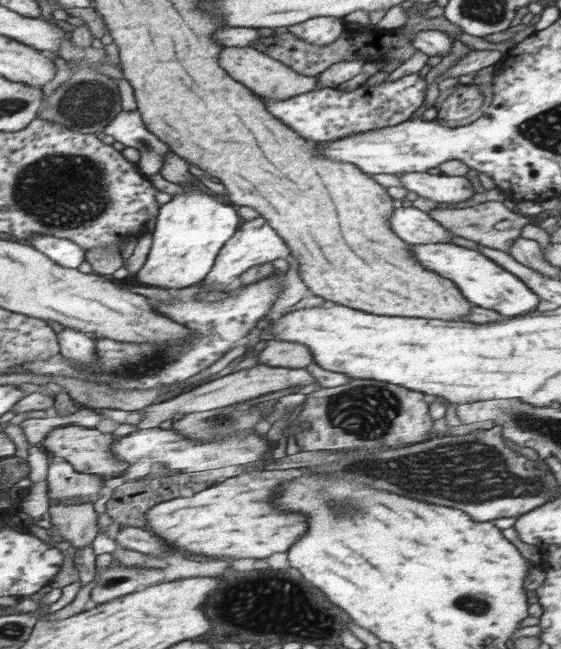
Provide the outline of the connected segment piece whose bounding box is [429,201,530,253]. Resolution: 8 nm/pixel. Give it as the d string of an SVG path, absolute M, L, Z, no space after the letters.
M487 201L467 208L447 208L445 206L444 210L440 210L436 207L434 210L430 210L429 214L433 216L434 220L442 224L442 227L448 229L451 234L507 253L509 253L508 249L511 242L520 236L524 226L530 224L528 216L514 214L500 201Z

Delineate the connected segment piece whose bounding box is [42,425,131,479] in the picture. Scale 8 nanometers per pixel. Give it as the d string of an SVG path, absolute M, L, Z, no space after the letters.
M72 425L58 428L54 433L50 434L42 443L42 446L52 456L65 458L71 462L76 470L86 474L99 474L104 478L118 478L126 474L126 470L130 468L131 462L126 462L117 457L113 452L113 446L120 440L114 438L114 434L104 434L102 430L90 429L89 427Z

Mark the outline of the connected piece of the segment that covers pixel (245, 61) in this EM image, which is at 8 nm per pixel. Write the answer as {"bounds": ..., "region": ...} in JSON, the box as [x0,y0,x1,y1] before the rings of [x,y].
{"bounds":[221,46,320,101],"region":[[[250,46],[226,47],[224,53],[221,54],[221,60],[221,65],[235,79],[245,83],[246,86],[249,86],[262,98],[270,97],[285,101],[320,88],[320,78],[317,78],[317,76],[302,74],[294,67],[288,66],[285,62],[274,58],[273,55],[269,55],[267,52],[260,52],[260,50]]]}

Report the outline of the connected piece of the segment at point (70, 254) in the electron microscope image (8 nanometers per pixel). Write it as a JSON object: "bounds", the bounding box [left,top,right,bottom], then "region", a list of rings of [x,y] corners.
{"bounds":[31,234,87,269],"region":[[[35,234],[31,244],[66,268],[77,269],[86,262],[87,250],[71,238]]]}

